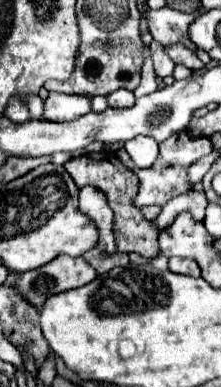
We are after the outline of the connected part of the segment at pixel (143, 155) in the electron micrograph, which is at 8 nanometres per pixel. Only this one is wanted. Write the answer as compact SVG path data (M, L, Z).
M134 137L132 141L126 141L124 149L138 167L150 167L158 157L158 143L150 137Z

